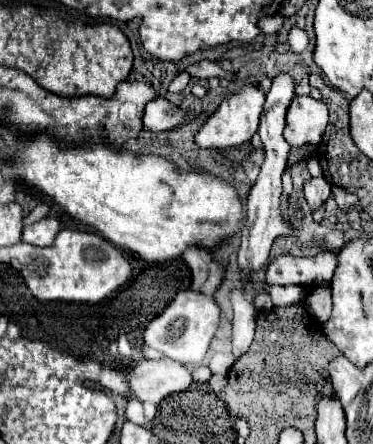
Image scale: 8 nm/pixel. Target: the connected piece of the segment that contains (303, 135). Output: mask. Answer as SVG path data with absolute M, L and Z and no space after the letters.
M309 95L295 97L287 111L285 141L291 147L303 147L305 143L317 143L327 127L327 107L323 101L315 101Z

